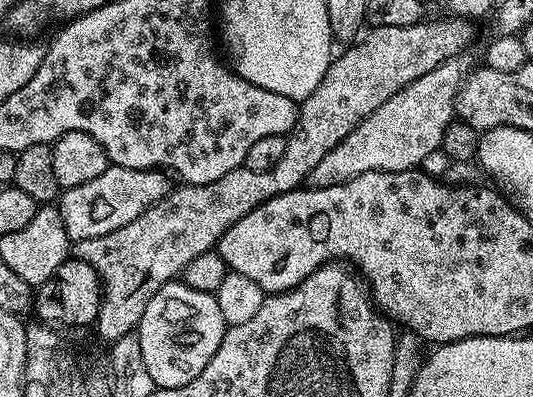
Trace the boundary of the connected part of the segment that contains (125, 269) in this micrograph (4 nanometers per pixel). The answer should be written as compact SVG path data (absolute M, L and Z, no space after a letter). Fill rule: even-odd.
M448 17L449 19L433 19L422 21L415 25L391 25L390 27L374 27L366 30L363 37L358 38L352 45L346 46L345 51L336 56L333 62L329 64L327 73L323 73L323 81L319 81L319 85L315 89L315 93L311 93L307 98L300 100L299 110L297 113L297 124L289 130L285 136L285 148L283 149L283 157L279 157L279 162L276 165L271 165L271 169L263 169L263 173L255 173L255 169L247 169L244 165L231 169L231 173L223 173L223 177L219 177L219 181L211 181L207 185L195 185L187 183L177 185L170 190L168 195L165 195L155 205L151 205L143 213L139 213L139 217L135 217L135 221L127 221L127 225L123 225L119 229L111 229L111 233L103 233L103 237L91 237L90 239L78 239L75 243L76 258L87 261L87 265L91 265L91 269L95 269L95 273L101 278L101 308L97 314L95 330L102 335L107 341L114 341L125 334L136 332L137 324L141 322L143 317L143 309L147 305L147 301L151 301L151 297L155 297L155 293L159 293L159 289L163 289L163 285L174 282L180 276L181 270L187 265L187 261L192 261L193 258L199 257L199 253L207 253L214 250L217 242L223 237L223 233L227 233L227 229L231 229L231 225L235 225L235 221L247 217L247 213L251 213L251 209L259 209L259 205L263 205L263 201L271 201L271 197L279 197L283 193L291 193L298 190L308 180L309 174L315 169L315 165L319 165L319 161L323 161L323 157L327 157L327 153L331 153L331 149L335 149L335 145L339 145L339 141L343 141L343 137L347 137L347 133L351 133L355 128L364 121L375 109L379 109L379 105L383 105L391 97L395 97L395 93L399 93L407 85L411 85L419 77L423 77L423 73L431 73L431 69L435 69L445 59L456 59L469 47L469 42L473 39L473 27L468 18L465 17Z

